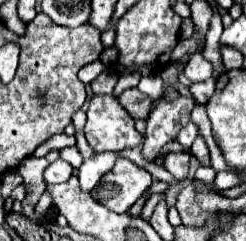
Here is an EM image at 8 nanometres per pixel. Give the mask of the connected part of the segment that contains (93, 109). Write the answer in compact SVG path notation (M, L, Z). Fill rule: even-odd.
M92 96L86 114L86 140L96 152L118 152L144 142L134 128L134 118L114 96Z

